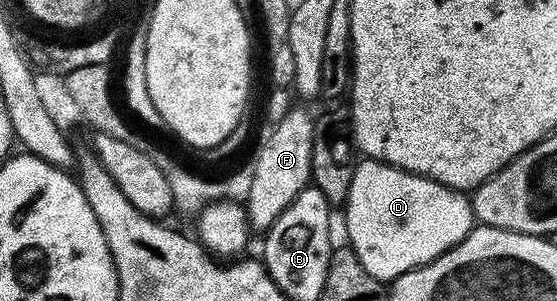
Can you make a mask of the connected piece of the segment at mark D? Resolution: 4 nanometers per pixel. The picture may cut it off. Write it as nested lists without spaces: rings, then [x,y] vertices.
[[[372,159],[358,164],[351,179],[349,197],[345,200],[343,212],[345,212],[345,229],[349,232],[348,244],[352,246],[363,267],[375,279],[384,283],[392,283],[399,275],[418,269],[420,265],[426,265],[443,256],[447,250],[456,247],[475,227],[470,198],[464,192],[448,189],[438,181],[432,181],[430,177],[406,173],[395,165],[387,165],[384,161]]]

